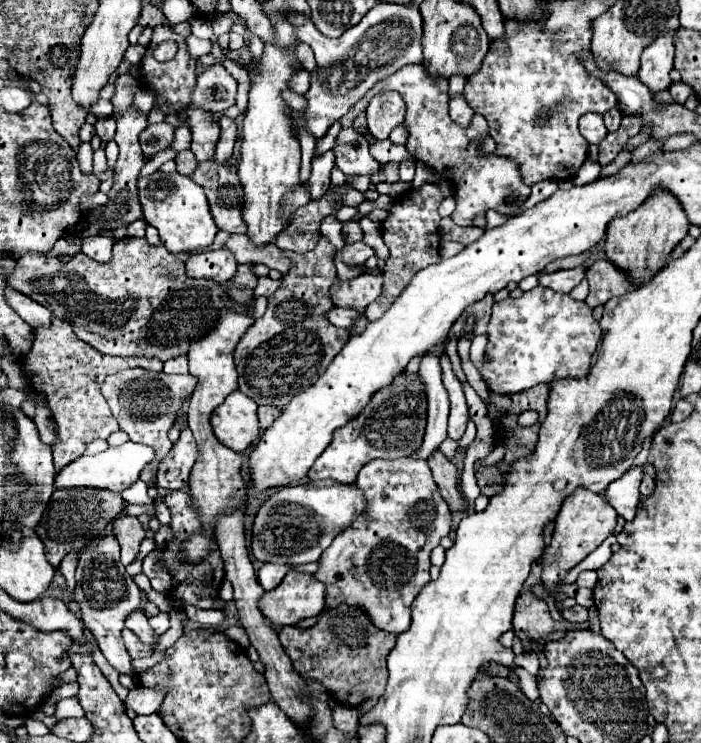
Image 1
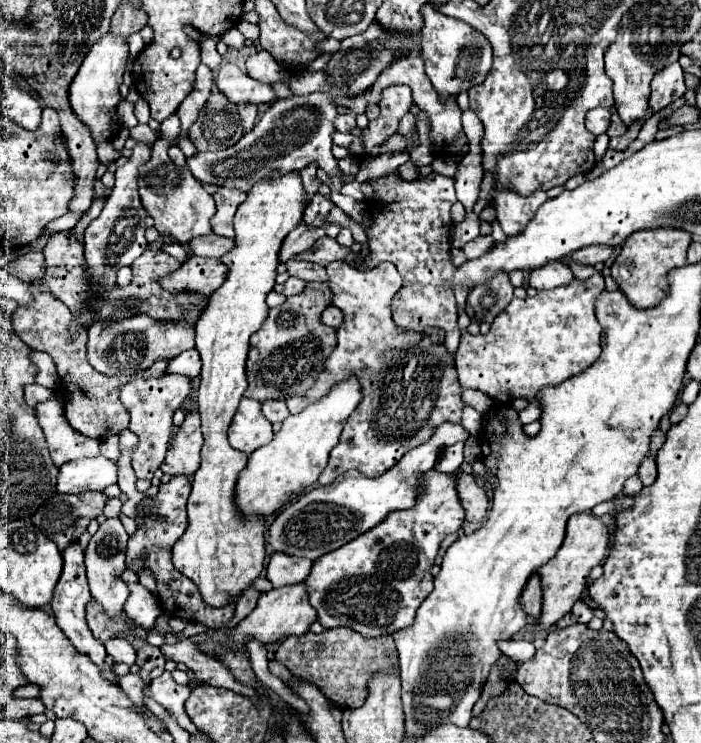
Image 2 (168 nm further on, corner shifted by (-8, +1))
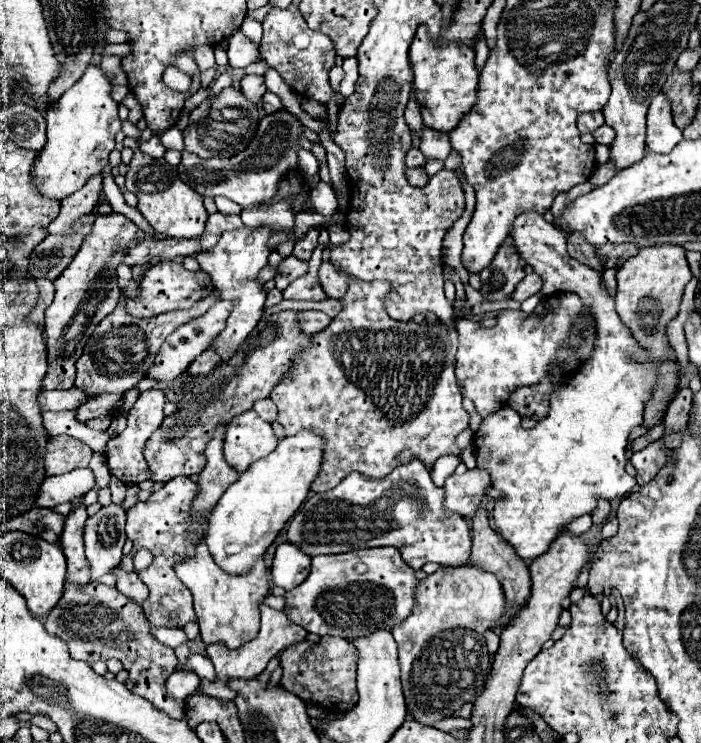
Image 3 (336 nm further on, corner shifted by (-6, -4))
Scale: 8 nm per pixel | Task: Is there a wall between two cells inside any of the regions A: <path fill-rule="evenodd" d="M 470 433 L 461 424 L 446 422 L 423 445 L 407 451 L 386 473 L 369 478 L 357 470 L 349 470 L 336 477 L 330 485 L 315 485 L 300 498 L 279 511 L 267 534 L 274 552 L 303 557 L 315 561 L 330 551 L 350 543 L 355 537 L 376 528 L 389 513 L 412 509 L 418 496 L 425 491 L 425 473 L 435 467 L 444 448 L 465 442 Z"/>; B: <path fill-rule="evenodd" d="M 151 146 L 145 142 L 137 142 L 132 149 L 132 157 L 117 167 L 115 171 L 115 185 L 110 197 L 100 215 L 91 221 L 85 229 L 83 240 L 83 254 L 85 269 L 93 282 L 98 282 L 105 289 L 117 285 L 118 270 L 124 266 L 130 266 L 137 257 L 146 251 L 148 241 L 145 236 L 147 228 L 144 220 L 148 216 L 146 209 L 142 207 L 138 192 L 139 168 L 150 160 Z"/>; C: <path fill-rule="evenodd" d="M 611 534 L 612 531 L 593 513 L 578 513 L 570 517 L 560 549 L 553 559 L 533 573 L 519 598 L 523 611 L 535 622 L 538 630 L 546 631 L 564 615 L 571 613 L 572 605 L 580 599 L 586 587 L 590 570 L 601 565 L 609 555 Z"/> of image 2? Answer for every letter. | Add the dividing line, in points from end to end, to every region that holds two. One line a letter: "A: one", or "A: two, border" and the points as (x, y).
A: one
B: one
C: two, border (537, 572), (540, 579), (542, 603), (539, 615), (534, 621)

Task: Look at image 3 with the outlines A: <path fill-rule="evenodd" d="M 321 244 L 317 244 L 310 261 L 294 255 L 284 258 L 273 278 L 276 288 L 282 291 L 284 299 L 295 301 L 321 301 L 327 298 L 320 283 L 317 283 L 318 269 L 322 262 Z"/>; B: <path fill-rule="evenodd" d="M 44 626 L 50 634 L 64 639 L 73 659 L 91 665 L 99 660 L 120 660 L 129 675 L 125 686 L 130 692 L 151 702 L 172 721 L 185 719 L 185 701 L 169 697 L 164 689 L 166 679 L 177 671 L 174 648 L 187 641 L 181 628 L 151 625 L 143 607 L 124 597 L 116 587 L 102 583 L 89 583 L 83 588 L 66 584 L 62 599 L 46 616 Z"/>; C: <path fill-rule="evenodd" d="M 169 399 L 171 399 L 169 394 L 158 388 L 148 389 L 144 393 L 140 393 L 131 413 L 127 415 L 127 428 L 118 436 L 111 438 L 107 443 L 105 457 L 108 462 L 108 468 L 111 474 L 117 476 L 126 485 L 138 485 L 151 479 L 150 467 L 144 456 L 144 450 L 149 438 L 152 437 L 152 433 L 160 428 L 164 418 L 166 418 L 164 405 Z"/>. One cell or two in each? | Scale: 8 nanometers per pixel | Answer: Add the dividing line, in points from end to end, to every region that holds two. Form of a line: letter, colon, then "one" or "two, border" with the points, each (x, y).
A: two, border (309, 261), (310, 267), (307, 272), (296, 277), (283, 291)
B: two, border (151, 625), (151, 635), (163, 645), (173, 649)
C: one

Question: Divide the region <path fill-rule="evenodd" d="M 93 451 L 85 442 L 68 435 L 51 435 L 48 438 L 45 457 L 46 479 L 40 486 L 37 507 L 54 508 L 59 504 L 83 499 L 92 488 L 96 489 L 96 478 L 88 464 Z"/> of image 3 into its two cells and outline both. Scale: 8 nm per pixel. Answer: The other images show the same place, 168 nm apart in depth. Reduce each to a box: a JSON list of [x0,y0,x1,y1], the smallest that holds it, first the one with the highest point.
[[46,435,92,475],[37,467,96,508]]

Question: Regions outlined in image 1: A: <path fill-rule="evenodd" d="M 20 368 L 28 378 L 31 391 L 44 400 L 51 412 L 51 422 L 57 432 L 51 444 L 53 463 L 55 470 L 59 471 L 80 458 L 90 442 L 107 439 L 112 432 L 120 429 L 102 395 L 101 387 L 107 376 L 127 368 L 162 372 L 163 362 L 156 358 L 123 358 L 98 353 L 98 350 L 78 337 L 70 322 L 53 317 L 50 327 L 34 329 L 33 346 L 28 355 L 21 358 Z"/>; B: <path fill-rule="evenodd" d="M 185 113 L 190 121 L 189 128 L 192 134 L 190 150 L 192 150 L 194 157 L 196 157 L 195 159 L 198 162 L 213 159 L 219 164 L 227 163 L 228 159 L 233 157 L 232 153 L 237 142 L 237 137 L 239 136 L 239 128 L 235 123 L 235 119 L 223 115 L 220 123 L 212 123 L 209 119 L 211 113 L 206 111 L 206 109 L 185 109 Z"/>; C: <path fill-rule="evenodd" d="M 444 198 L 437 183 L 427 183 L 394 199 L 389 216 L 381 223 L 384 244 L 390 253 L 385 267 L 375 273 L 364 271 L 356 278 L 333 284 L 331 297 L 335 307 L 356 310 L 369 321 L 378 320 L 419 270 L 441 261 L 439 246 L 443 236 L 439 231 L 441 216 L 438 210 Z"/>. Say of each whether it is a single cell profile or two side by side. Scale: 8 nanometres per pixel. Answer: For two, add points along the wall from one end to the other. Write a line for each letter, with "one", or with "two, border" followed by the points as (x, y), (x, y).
A: one
B: two, border (219, 123), (219, 135), (214, 147), (213, 158)
C: two, border (382, 270), (382, 291), (362, 314)

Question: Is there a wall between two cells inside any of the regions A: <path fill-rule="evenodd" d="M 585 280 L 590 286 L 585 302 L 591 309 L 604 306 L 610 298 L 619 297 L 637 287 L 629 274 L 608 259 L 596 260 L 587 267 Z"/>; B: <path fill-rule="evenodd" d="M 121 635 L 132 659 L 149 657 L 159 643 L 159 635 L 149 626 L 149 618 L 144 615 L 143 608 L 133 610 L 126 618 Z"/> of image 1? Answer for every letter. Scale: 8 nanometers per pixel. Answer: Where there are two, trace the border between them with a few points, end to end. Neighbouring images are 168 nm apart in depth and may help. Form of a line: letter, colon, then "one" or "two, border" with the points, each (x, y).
A: one
B: two, border (125, 628), (128, 628), (152, 650)

